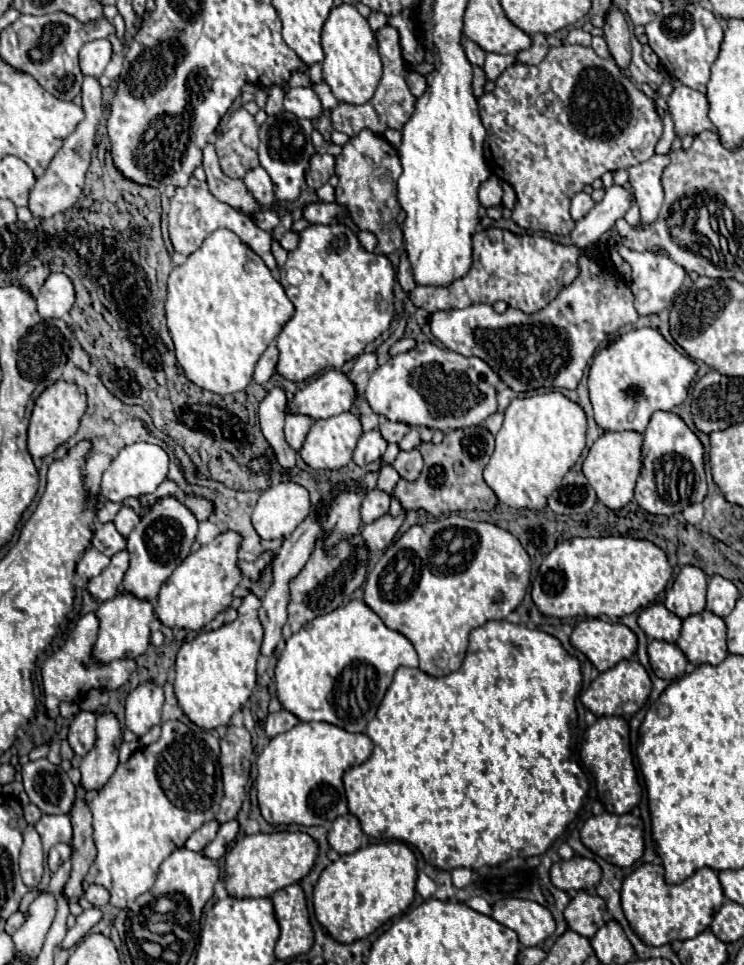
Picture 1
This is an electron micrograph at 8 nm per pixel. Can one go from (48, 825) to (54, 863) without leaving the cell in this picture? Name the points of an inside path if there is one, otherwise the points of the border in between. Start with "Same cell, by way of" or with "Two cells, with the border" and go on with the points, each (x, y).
Two cells, with the border (46, 857), (52, 847), (55, 847), (56, 845), (58, 845), (58, 843), (61, 842), (68, 842)

